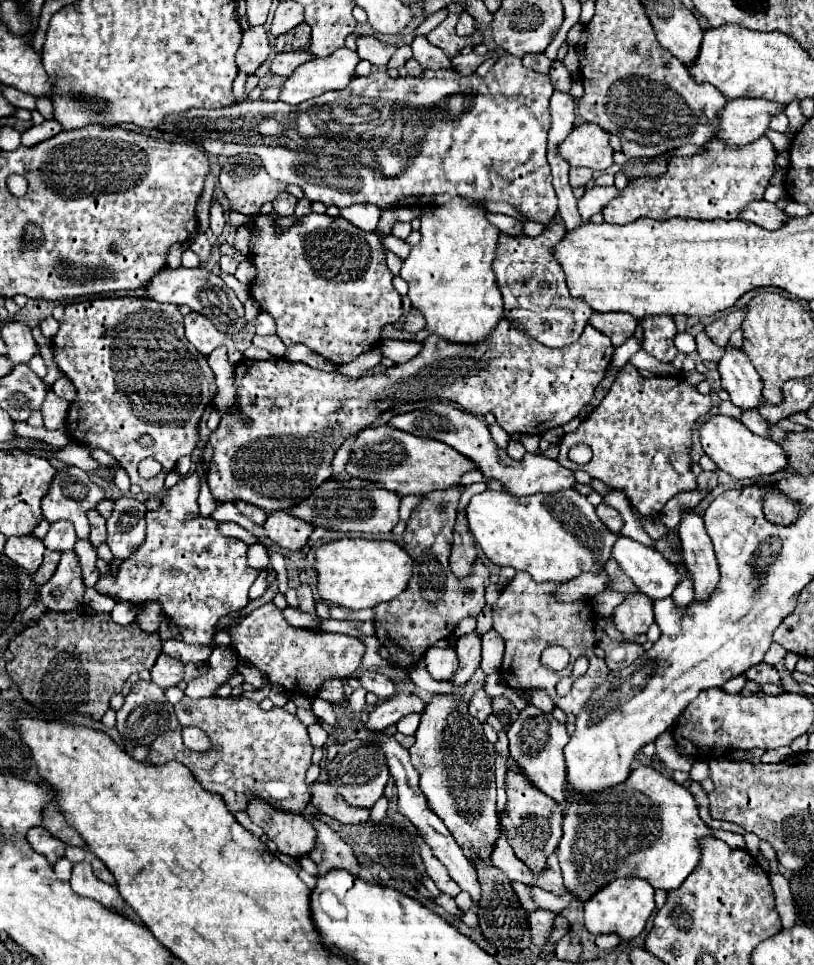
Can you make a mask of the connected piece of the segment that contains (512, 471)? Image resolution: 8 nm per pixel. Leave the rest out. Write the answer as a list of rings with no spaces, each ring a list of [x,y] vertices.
[[[434,403],[426,409],[418,409],[406,415],[396,415],[390,421],[392,427],[408,431],[412,435],[418,437],[430,437],[436,441],[442,441],[450,447],[454,447],[458,453],[462,453],[464,457],[468,457],[470,461],[474,461],[476,469],[482,471],[486,483],[490,479],[496,479],[502,483],[504,491],[508,491],[510,495],[516,497],[528,497],[528,495],[536,495],[536,493],[552,493],[552,491],[560,491],[560,489],[570,489],[576,481],[574,481],[574,473],[566,467],[562,467],[558,461],[544,457],[542,453],[526,453],[522,457],[522,461],[514,461],[508,457],[508,453],[504,449],[500,449],[494,439],[490,437],[488,425],[484,421],[480,421],[476,415],[468,413],[468,411],[460,411],[456,407],[450,407],[450,403]]]

